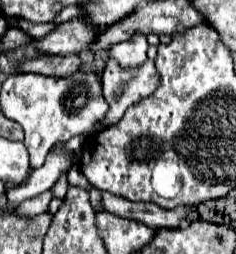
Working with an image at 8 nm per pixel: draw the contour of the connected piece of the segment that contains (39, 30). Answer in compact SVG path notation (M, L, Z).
M23 19L23 21L19 23L19 27L23 27L25 31L29 31L31 35L35 35L37 39L41 39L43 35L47 35L47 31L49 31L51 27L57 27L57 23L51 23L51 21L49 21L49 23L43 23L43 25L35 25L35 23Z

